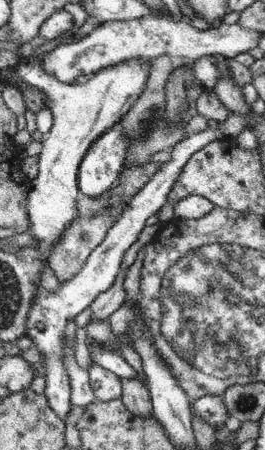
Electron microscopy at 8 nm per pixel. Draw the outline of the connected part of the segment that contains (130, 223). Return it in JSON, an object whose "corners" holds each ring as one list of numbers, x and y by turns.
{"corners":[[220,123,218,129,206,128,203,132,189,132,177,144,172,146,171,159,159,164,157,172,141,187,126,203,120,216,109,227,105,238,88,256,80,271,71,279,59,286,57,291,45,291,37,285,32,306,28,310,24,322,24,335,32,340,33,345,41,352,41,361,35,365,36,371,44,378,44,397,50,409,61,420,65,420,71,408,68,376,62,363,64,329,69,321,87,308,99,293,105,292,119,273,120,262,125,251,131,246,145,226,145,220,159,212,161,206,168,202,169,191,178,179,181,169,199,149,220,138]]}

